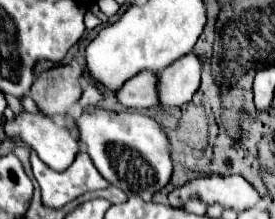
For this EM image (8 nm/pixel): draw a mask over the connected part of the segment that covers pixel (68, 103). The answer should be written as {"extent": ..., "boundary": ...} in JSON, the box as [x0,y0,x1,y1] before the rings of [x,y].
{"extent":[31,60,83,116],"boundary":[[[77,60],[39,74],[39,78],[31,86],[31,96],[35,96],[35,102],[45,116],[65,114],[73,104],[79,102],[81,74],[83,68],[79,66]]]}

